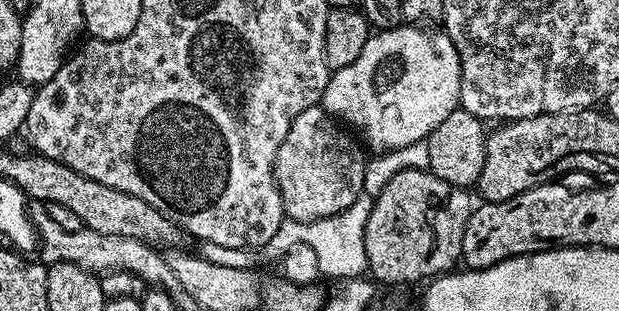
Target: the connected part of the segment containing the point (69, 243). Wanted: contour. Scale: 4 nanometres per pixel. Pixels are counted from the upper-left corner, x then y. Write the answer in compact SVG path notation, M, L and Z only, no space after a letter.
M29 200L27 202L27 217L32 221L36 234L39 237L38 256L41 262L53 265L61 261L62 263L74 263L78 267L88 270L90 273L103 275L112 272L132 272L146 281L149 286L167 289L169 291L177 288L178 282L174 271L170 271L168 257L159 249L151 249L145 241L139 241L126 235L114 235L113 233L99 233L93 229L82 227L78 231L65 231L63 227L58 227L54 219L50 219L47 204L43 201Z

